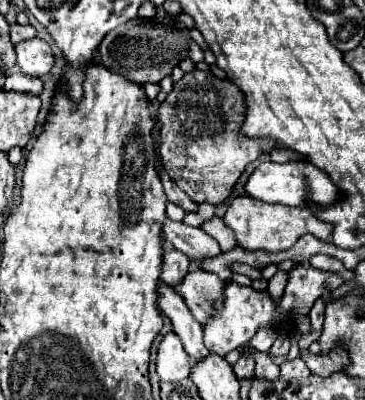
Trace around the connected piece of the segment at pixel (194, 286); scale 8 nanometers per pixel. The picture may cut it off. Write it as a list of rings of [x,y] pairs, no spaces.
[[[197,268],[197,270],[189,272],[185,276],[185,282],[181,282],[181,286],[175,290],[183,296],[185,304],[193,312],[193,316],[201,324],[205,324],[205,318],[209,318],[209,314],[213,314],[213,310],[217,310],[217,306],[221,306],[223,288],[225,288],[225,282],[221,278]]]

